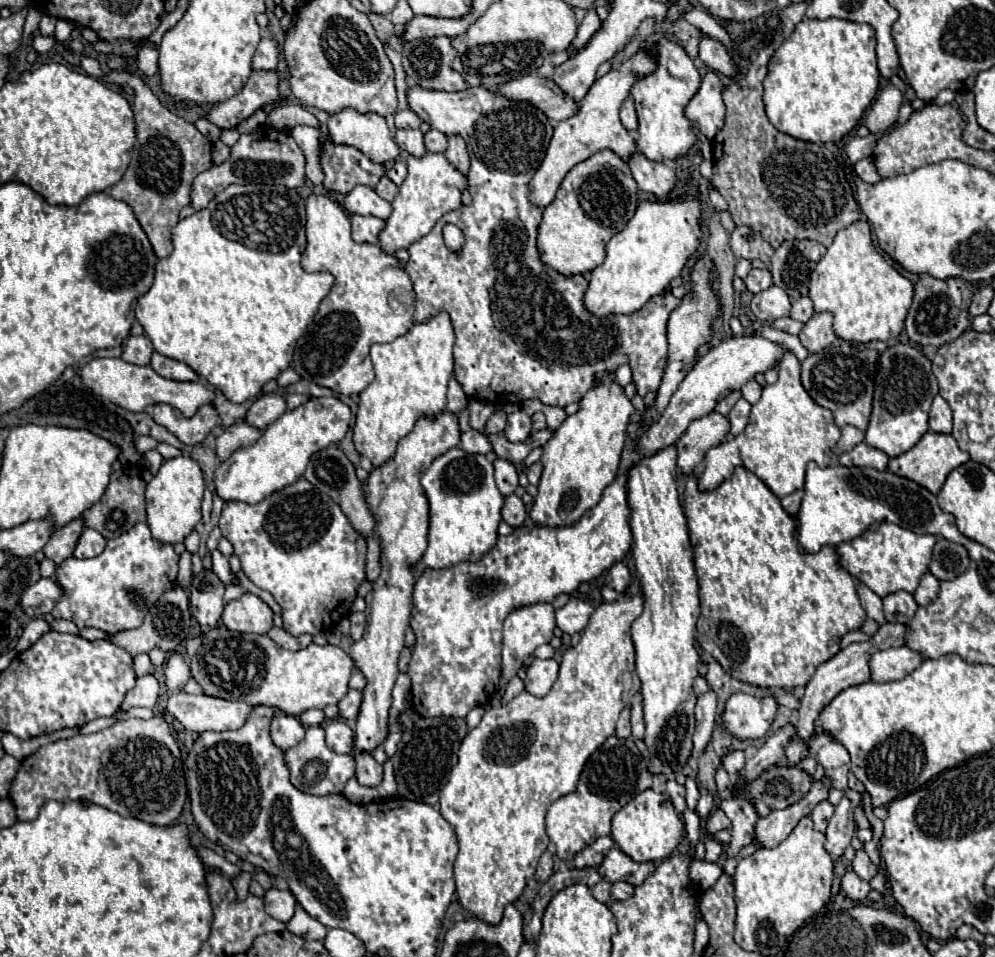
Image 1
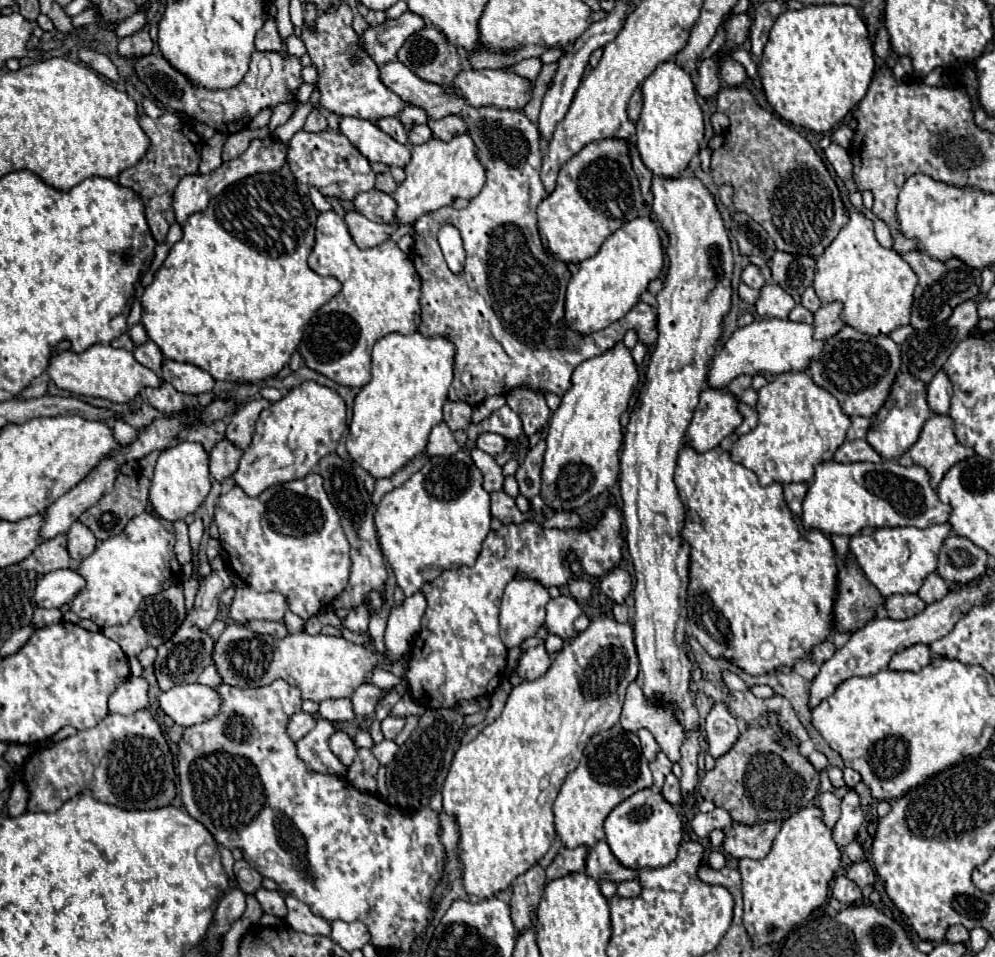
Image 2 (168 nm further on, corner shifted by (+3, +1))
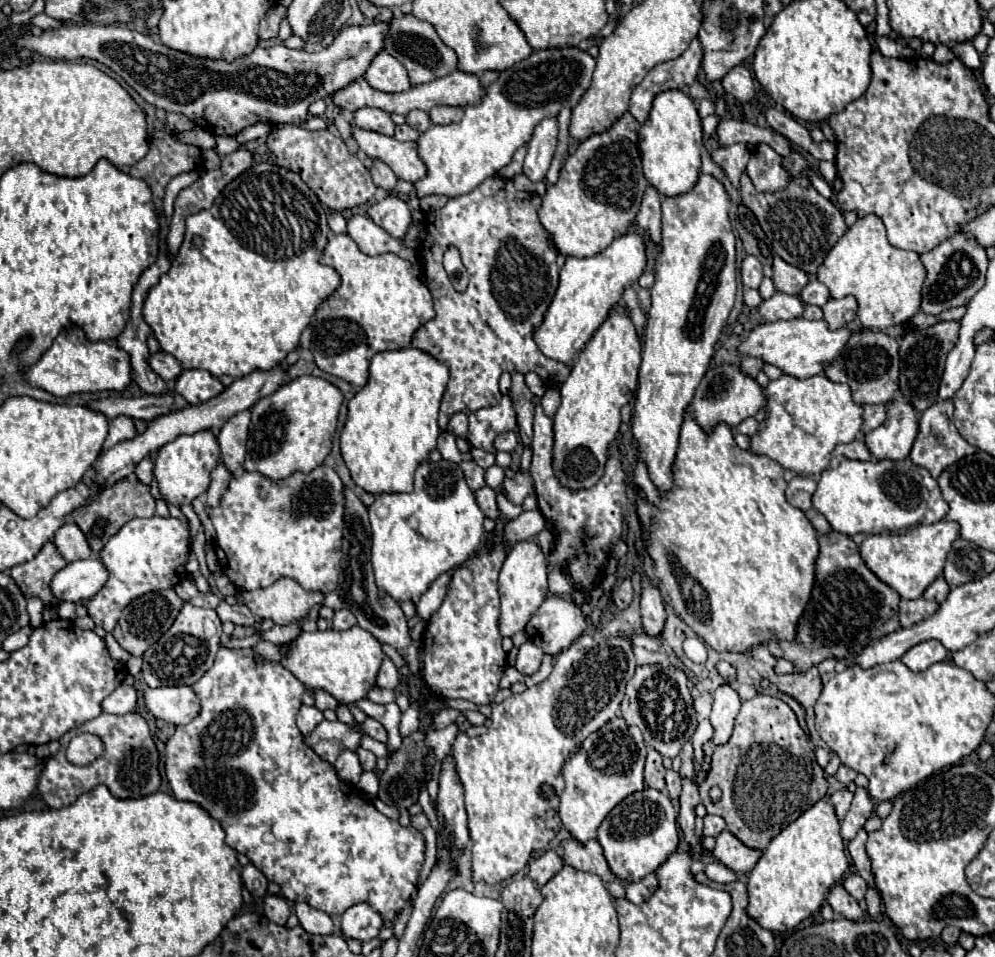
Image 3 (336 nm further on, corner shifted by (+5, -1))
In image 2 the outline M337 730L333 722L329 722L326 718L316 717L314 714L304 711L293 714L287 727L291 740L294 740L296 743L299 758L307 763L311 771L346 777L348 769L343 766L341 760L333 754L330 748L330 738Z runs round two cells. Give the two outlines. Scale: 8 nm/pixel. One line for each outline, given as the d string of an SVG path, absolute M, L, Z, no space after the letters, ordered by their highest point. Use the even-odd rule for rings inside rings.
M304 711L293 714L287 727L291 740L294 740L295 743L301 740L303 736L306 736L316 726L317 720L318 717L314 716L314 714Z
M318 716L316 726L296 742L299 758L311 771L346 777L348 769L330 748L330 738L337 730L333 722Z

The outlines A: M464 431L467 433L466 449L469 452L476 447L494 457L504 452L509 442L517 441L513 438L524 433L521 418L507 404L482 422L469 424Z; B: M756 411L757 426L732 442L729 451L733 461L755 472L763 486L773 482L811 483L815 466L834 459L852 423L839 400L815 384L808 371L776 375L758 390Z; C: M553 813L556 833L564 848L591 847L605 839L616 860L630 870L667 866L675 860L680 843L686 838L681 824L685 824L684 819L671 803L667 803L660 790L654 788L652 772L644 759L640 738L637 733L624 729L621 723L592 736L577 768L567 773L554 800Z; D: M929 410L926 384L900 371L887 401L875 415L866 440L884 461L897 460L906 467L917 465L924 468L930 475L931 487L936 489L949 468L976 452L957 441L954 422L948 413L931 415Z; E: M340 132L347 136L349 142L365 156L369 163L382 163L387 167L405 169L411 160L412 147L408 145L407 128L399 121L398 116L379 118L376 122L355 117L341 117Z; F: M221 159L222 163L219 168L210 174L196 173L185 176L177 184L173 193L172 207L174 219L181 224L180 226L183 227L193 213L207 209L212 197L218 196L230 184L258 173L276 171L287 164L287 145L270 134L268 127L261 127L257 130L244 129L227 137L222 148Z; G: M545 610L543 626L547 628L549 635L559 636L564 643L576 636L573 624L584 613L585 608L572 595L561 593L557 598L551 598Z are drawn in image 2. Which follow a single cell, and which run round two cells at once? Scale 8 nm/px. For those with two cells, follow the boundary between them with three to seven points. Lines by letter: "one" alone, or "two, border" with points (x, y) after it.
A: two, border (509, 441), (498, 433), (484, 432), (476, 440), (476, 446)
B: one
C: two, border (653, 787), (638, 789), (623, 799), (606, 816), (603, 821), (605, 838)
D: two, border (931, 415), (920, 429), (918, 438), (897, 460)
E: two, border (375, 122), (380, 129), (394, 139), (400, 143), (407, 144)
F: two, border (271, 134), (262, 138), (255, 138), (238, 156), (222, 161)
G: one

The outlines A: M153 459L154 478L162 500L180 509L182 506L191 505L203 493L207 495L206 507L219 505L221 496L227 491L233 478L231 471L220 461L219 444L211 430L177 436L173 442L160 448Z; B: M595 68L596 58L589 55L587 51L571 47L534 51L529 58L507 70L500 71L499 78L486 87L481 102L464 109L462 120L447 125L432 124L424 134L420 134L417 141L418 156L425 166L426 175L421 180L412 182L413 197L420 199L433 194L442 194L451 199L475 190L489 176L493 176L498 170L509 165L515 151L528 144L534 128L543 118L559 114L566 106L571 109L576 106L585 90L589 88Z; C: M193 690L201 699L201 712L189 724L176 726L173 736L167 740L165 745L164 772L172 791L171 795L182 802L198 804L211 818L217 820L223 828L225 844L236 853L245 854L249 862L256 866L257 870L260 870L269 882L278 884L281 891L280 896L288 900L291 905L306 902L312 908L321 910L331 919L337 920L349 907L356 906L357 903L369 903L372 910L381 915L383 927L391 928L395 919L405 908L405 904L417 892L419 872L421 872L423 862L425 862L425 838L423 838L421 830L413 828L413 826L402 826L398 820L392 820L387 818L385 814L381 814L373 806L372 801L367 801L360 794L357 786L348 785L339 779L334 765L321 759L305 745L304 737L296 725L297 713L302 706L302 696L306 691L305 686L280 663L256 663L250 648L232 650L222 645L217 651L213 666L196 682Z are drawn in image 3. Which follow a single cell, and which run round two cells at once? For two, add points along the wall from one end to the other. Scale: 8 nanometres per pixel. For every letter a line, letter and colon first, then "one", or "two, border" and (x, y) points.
A: two, border (219, 460), (209, 472), (209, 483), (206, 492)
B: one
C: one

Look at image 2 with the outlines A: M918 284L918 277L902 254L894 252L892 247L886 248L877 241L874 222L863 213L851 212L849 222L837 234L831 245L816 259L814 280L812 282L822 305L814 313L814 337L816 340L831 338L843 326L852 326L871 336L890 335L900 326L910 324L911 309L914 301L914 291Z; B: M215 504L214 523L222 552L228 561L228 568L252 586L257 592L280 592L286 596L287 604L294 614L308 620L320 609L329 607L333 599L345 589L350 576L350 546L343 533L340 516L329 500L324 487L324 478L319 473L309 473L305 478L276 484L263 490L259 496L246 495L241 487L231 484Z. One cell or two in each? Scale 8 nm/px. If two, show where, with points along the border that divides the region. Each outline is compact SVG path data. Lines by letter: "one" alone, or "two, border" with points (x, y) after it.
A: two, border (822, 303), (839, 301), (843, 307), (840, 311), (840, 316), (846, 324)
B: one

